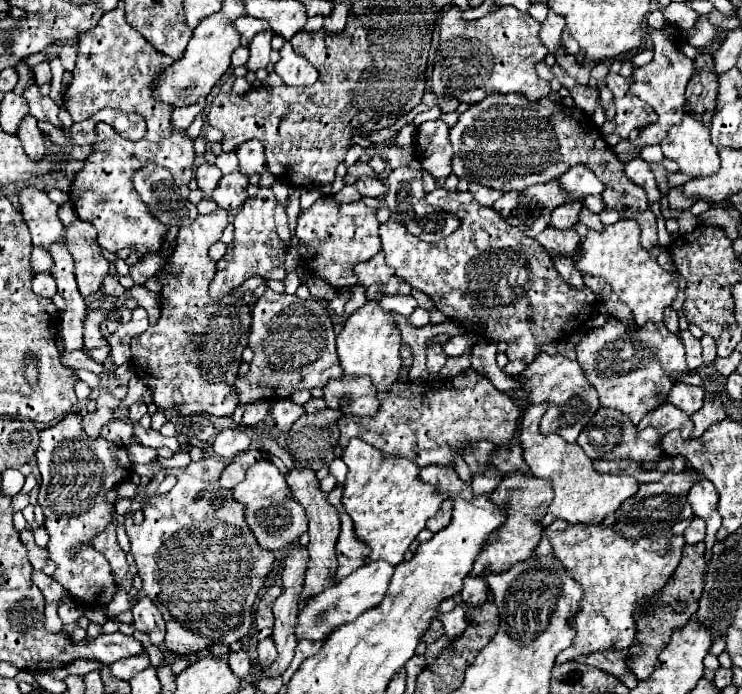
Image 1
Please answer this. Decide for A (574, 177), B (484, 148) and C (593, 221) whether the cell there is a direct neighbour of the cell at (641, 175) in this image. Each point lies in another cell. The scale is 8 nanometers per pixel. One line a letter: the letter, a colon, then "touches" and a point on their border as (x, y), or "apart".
A: apart
B: touches (635, 183)
C: apart

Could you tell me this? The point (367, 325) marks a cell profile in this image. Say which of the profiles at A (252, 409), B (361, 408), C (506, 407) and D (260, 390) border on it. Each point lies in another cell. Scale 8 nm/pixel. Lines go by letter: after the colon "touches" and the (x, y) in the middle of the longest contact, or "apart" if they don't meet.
A: apart
B: touches (364, 375)
C: touches (389, 388)
D: touches (338, 356)

